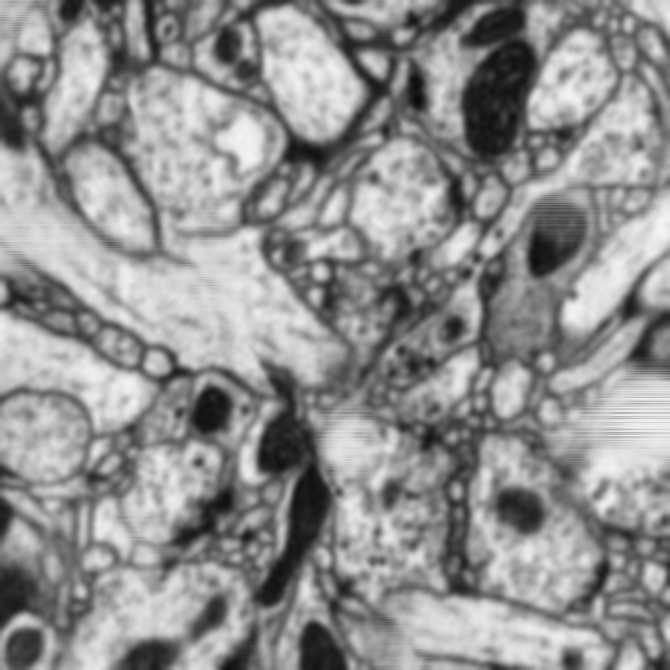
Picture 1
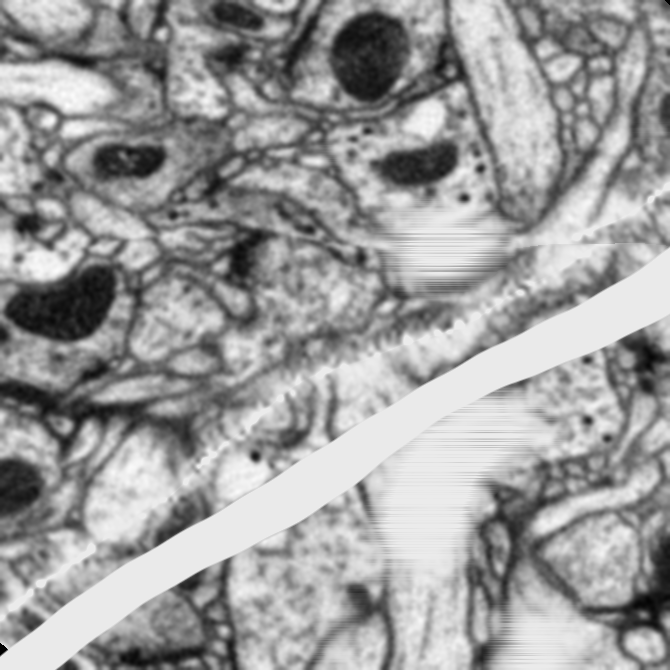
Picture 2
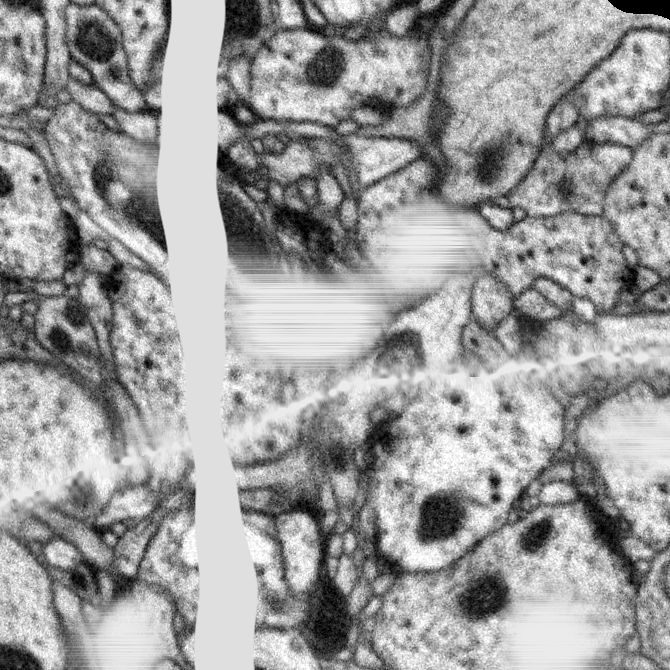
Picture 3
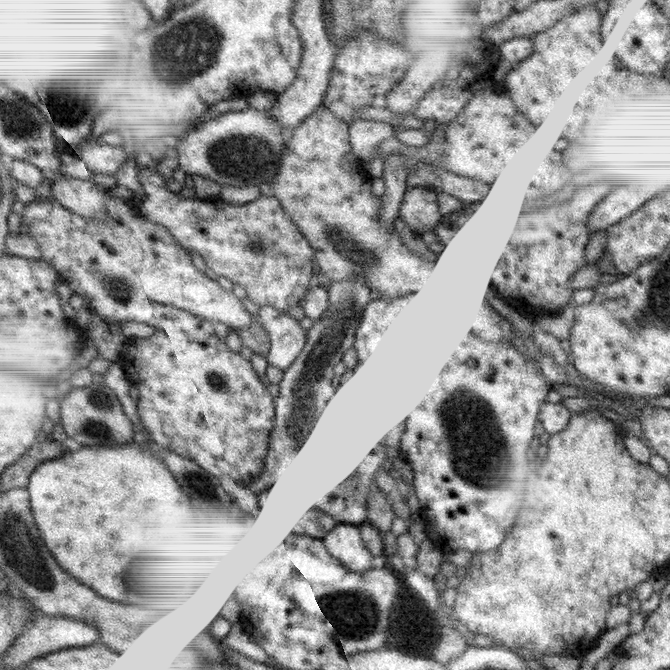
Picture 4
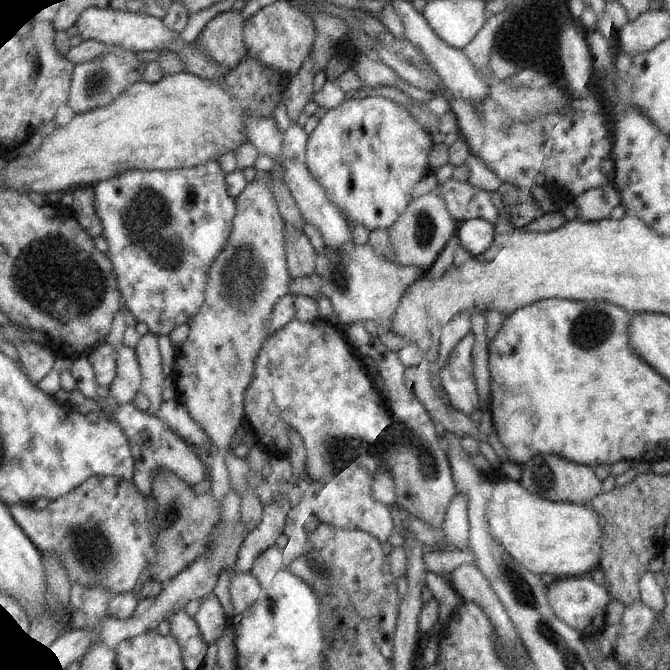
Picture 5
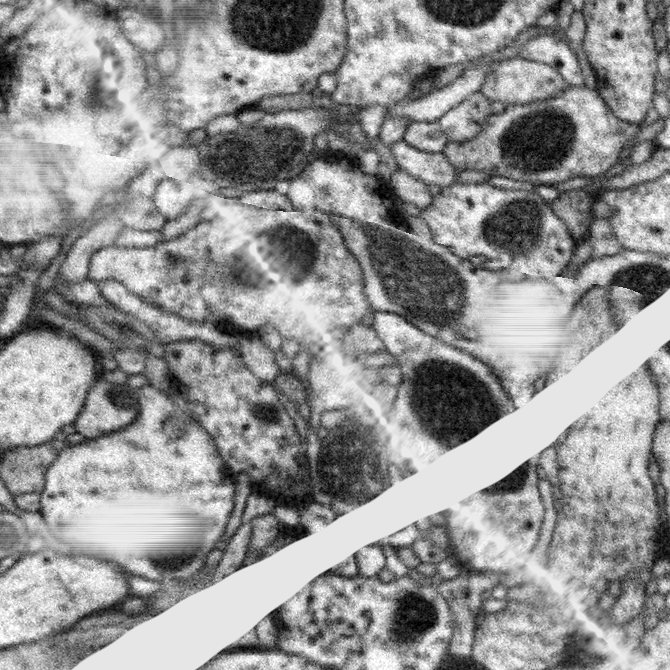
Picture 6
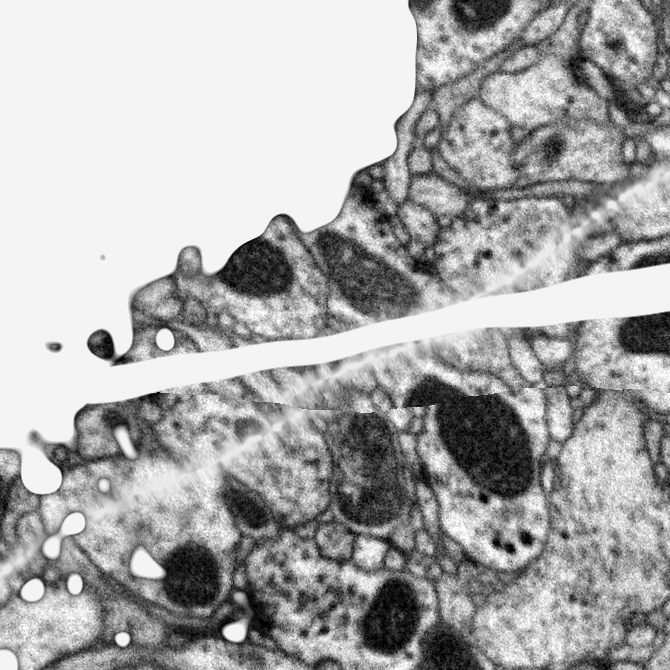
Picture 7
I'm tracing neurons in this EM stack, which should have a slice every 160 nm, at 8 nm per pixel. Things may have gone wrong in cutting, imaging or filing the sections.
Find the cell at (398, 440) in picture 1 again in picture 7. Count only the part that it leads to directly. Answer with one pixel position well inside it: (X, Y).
(507, 258)

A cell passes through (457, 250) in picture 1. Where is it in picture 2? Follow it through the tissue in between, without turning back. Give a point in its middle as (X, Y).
(98, 216)

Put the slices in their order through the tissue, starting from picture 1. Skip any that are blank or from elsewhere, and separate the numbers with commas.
1, 2, 5, 6, 7, 4, 3

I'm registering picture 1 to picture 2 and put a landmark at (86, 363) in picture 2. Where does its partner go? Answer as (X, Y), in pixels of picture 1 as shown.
(431, 84)

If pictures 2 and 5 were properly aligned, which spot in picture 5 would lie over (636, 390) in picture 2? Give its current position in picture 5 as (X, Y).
(363, 84)

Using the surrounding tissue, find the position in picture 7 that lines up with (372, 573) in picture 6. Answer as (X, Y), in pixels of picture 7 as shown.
(367, 559)

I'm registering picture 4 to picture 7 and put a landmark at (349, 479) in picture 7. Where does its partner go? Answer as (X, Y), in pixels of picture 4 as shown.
(292, 437)

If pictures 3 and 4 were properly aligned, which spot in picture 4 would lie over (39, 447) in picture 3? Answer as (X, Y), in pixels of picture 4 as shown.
(105, 536)

